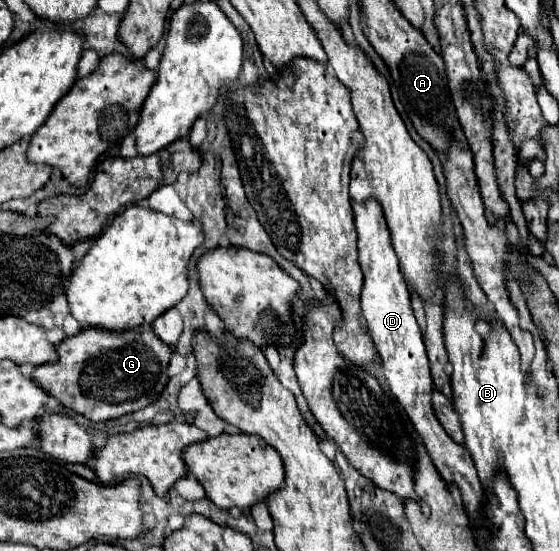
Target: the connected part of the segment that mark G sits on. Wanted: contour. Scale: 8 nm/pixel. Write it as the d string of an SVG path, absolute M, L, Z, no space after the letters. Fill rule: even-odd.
M89 327L73 337L65 337L57 347L59 359L33 369L31 379L67 409L91 421L109 421L151 405L165 389L167 365L173 349L165 345L149 327L121 333Z

